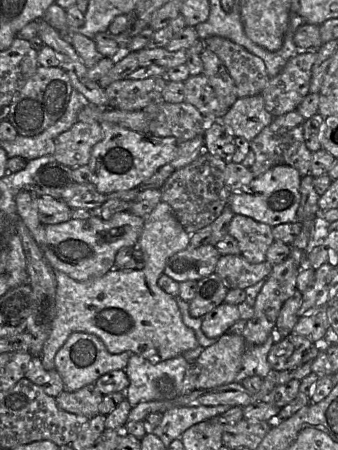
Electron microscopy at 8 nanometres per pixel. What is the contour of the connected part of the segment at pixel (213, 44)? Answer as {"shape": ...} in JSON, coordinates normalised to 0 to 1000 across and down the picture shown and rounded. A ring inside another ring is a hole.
{"shape":[[[651,80],[598,89],[604,109],[633,116],[686,171],[704,218],[772,209],[796,169],[778,133],[722,104]]]}

